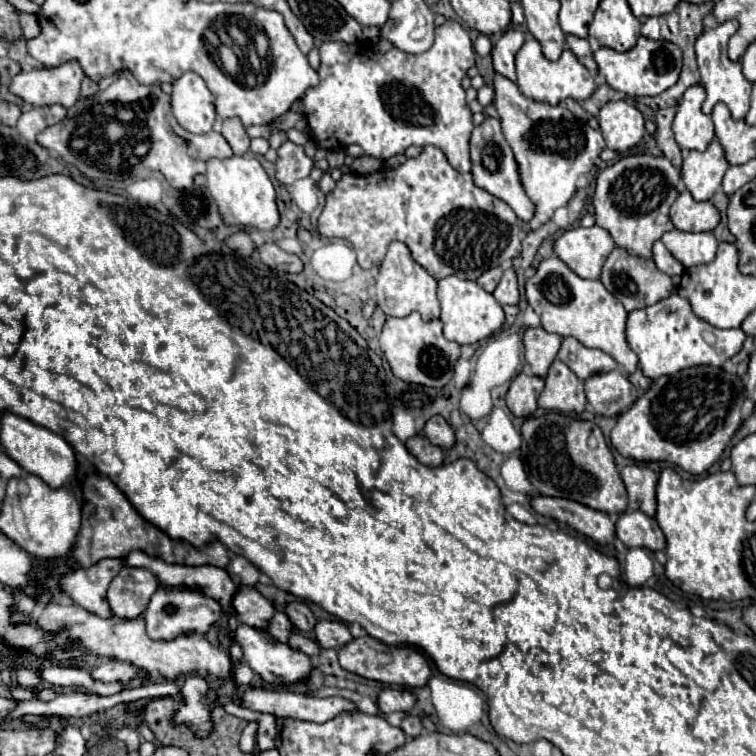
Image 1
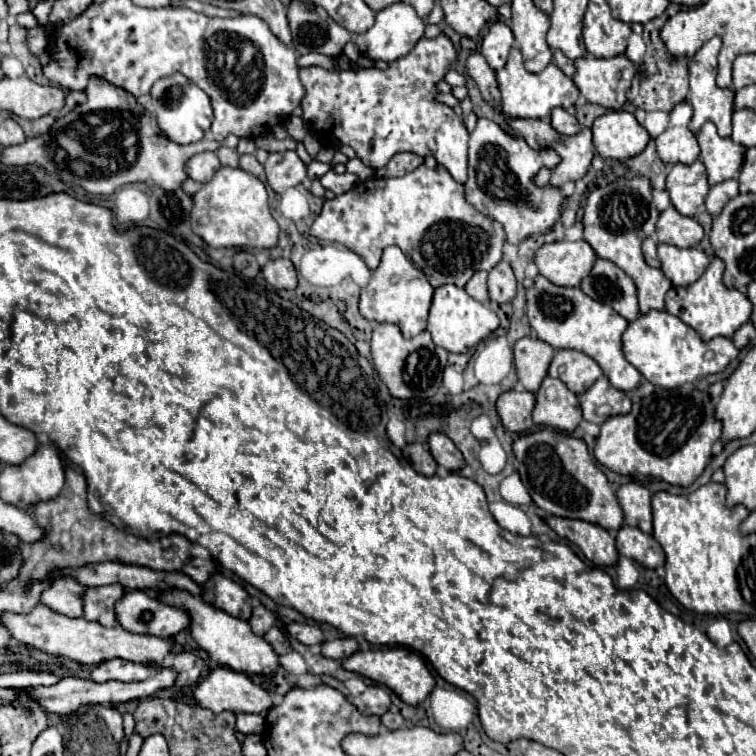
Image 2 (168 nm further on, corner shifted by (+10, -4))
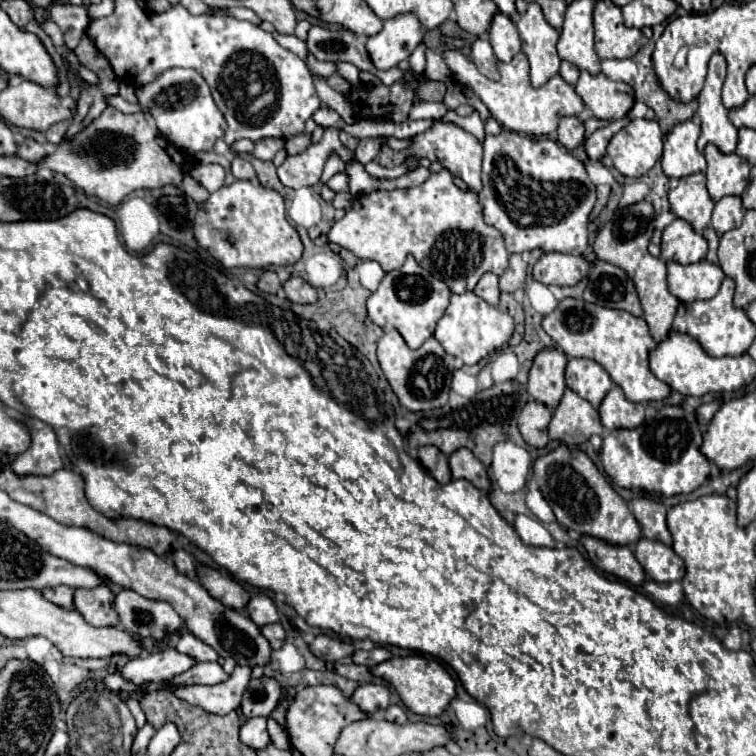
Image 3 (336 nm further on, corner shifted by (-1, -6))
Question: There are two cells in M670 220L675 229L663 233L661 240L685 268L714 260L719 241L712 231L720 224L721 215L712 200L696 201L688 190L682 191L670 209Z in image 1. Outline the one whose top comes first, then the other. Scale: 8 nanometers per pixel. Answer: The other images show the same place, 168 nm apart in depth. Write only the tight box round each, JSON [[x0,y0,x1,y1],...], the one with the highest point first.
[[670,190,721,232],[661,229,719,268]]

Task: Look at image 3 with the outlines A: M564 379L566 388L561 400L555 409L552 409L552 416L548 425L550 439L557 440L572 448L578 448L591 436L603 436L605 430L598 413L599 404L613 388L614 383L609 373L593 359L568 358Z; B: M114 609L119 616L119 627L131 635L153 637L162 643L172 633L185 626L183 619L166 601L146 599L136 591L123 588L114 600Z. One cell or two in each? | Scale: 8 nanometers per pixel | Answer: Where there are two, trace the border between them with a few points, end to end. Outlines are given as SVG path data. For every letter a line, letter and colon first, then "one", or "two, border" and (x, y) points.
A: two, border (566, 388), (574, 390), (597, 408)
B: one

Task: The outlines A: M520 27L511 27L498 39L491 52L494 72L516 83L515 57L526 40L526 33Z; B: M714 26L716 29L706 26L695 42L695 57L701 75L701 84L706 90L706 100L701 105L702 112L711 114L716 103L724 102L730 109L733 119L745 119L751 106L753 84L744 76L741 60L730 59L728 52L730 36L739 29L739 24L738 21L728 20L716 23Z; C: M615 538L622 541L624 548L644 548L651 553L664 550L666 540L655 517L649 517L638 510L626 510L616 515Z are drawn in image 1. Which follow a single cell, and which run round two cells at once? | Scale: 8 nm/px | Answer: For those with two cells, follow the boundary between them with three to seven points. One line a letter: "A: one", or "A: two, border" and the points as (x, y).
A: one
B: one
C: one

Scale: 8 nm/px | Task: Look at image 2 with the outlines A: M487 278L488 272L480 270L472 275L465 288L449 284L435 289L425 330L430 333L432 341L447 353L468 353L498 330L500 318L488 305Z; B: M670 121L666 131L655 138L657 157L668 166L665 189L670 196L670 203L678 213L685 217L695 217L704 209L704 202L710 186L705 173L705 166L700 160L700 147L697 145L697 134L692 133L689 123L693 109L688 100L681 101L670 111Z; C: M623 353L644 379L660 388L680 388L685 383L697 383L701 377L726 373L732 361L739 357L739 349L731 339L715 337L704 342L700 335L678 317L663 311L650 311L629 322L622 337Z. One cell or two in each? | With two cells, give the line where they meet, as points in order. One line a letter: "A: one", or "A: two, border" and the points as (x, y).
A: two, border (464, 289), (474, 298), (487, 305)
B: two, border (699, 158), (690, 164), (672, 163), (668, 167)
C: one

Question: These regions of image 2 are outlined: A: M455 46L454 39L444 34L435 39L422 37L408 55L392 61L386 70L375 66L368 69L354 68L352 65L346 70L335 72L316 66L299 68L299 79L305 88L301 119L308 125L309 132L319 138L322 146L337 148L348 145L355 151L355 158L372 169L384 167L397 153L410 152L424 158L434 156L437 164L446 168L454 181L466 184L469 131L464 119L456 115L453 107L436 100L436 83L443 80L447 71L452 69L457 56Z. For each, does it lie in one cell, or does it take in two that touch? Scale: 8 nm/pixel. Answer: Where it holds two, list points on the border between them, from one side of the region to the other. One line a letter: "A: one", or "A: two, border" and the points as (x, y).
A: one

